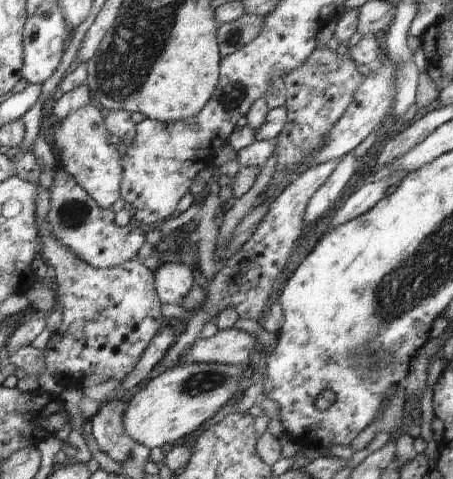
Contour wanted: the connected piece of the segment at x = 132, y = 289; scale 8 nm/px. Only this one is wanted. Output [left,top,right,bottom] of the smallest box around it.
[37,189,164,390]

